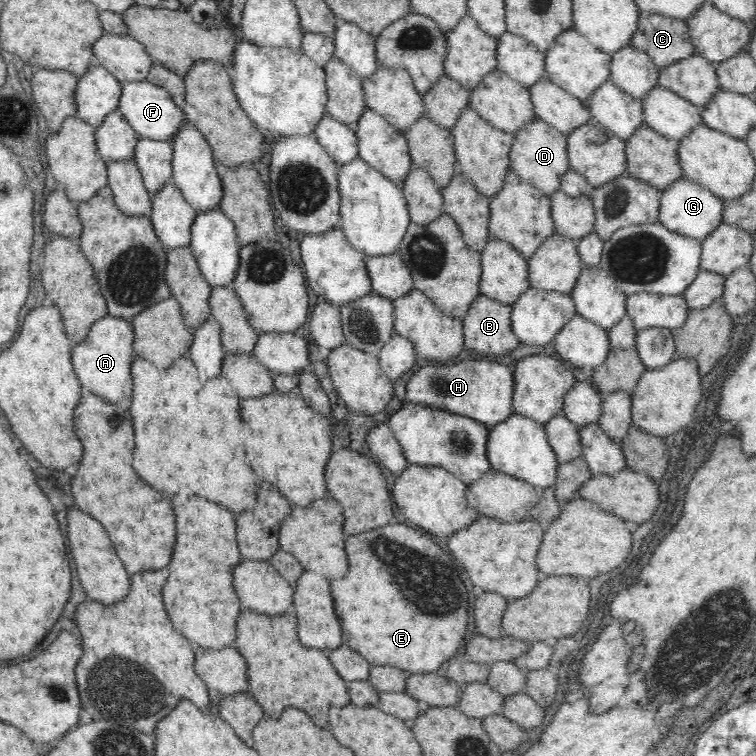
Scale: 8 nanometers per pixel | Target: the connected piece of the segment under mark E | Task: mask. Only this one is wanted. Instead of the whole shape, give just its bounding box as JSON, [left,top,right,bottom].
[331,524,468,672]

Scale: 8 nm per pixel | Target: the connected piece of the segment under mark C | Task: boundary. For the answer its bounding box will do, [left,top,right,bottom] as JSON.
[631,12,694,69]

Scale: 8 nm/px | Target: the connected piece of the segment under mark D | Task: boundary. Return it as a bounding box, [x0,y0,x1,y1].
[509,117,570,195]

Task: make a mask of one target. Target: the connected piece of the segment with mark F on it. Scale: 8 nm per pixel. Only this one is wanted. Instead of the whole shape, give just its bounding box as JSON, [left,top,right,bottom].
[118,80,186,141]

